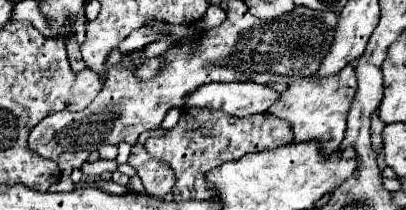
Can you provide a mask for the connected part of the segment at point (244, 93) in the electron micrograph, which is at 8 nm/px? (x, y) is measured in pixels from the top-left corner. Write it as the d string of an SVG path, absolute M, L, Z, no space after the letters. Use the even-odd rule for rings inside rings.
M208 82L186 94L184 108L222 110L230 116L244 118L250 114L266 112L266 108L270 108L270 104L278 100L278 96L280 94L274 92L270 86L262 86L254 82L238 82L238 84Z

